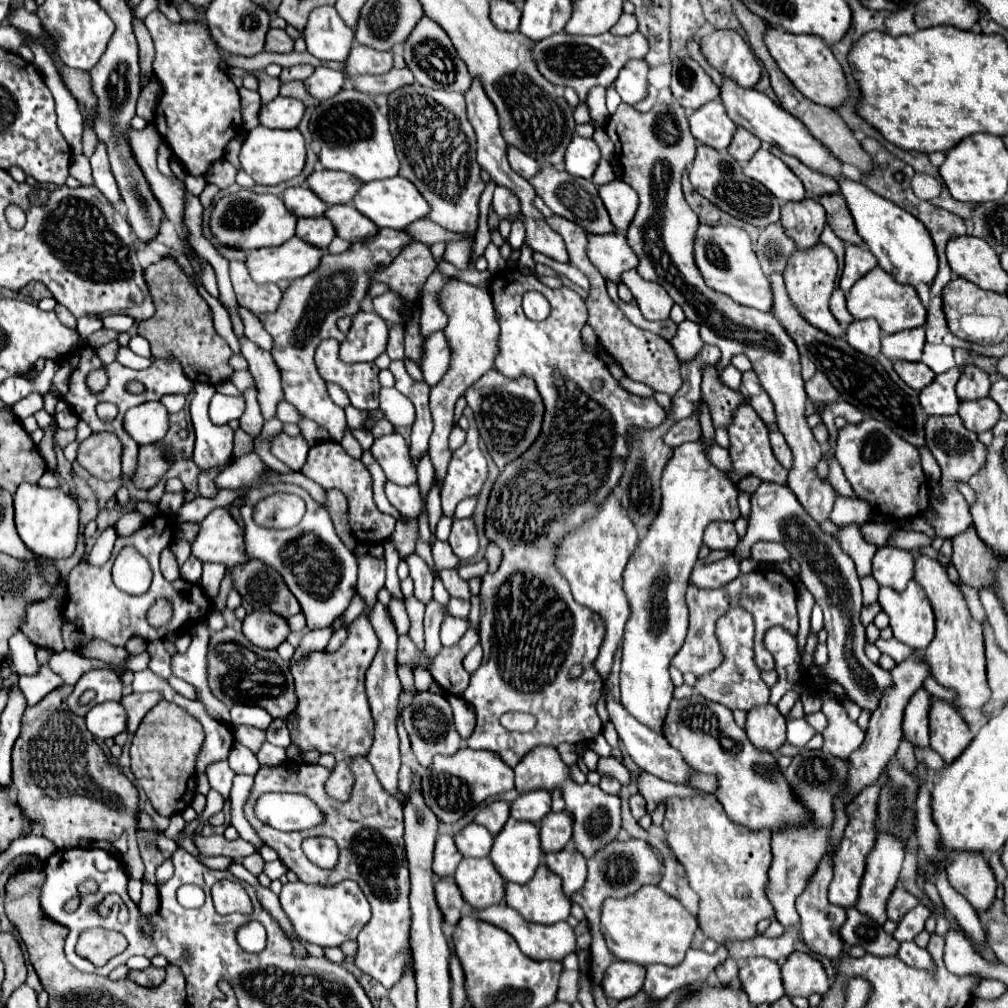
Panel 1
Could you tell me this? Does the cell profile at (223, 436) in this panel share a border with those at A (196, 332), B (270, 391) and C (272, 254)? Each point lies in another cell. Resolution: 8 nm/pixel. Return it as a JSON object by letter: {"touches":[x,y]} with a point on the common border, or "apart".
{"A":{"touches":[206,383]},"B":"apart","C":"apart"}

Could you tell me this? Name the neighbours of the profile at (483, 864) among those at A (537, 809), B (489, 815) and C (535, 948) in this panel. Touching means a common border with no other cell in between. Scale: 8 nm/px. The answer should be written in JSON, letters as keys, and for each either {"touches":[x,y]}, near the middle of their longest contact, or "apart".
{"A":"apart","B":"apart","C":{"touches":[485,907]}}

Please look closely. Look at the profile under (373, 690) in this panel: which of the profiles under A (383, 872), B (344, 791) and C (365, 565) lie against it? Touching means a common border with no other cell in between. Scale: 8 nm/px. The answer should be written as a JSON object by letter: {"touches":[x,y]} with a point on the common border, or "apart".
{"A":{"touches":[380,781]},"B":{"touches":[365,681]},"C":{"touches":[373,607]}}

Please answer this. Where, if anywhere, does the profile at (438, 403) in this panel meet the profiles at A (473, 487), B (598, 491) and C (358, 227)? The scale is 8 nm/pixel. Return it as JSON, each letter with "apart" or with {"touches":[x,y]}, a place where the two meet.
{"A":{"touches":[447,470]},"B":{"touches":[498,344]},"C":"apart"}

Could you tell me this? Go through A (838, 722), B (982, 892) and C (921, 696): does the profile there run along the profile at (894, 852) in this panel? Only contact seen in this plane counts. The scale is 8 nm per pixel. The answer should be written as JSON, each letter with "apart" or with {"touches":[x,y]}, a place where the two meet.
{"A":"apart","B":"apart","C":"apart"}

